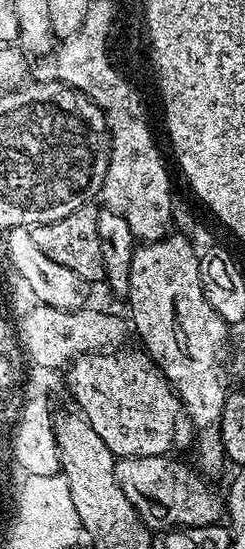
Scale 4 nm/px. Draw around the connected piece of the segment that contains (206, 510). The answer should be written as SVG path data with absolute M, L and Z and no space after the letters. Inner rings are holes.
M165 454L119 459L117 467L131 467L131 479L129 475L119 477L121 493L129 497L129 505L137 509L137 513L152 532L162 533L176 527L216 526L225 515L224 496L220 492L218 495L211 488L214 486L192 466L171 458L170 454ZM129 481L131 485L125 485Z

